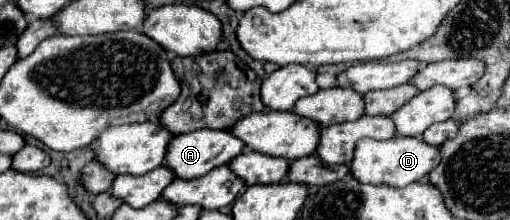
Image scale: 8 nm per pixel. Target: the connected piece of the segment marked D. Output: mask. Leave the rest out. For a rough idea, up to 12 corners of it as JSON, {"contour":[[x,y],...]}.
{"contour":[[422,138],[358,140],[348,164],[362,184],[402,188],[438,166]]}

